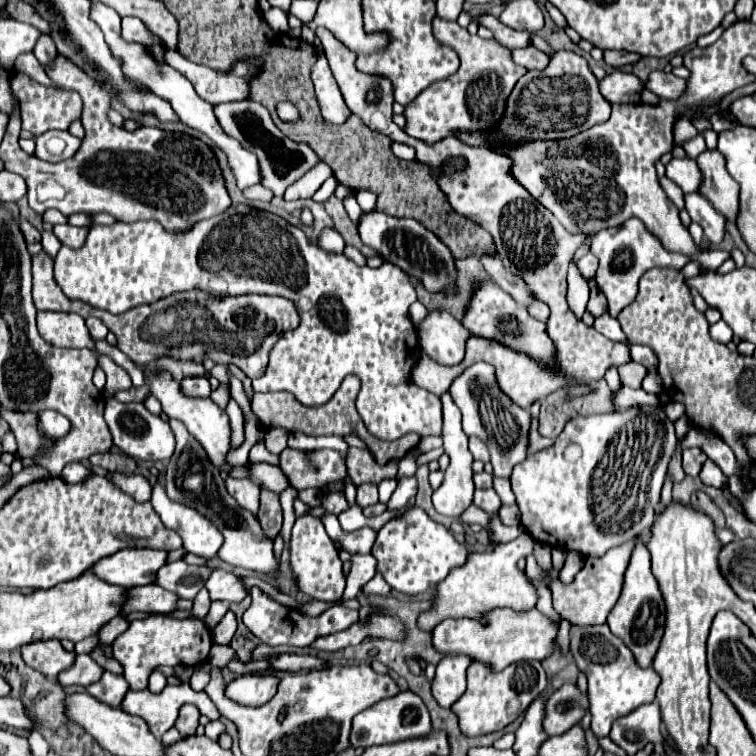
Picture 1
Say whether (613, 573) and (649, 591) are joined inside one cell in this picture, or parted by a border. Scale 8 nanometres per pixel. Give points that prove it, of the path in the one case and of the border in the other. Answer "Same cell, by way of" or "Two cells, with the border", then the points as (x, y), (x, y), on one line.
Two cells, with the border (609, 614), (620, 598), (624, 575), (635, 547), (634, 540)

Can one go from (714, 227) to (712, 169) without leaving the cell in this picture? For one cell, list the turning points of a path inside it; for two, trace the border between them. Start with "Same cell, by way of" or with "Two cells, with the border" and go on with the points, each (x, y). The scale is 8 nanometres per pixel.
Two cells, with the border (699, 193), (705, 196), (707, 200), (710, 200), (711, 204), (713, 204), (713, 206), (721, 214), (723, 214), (723, 216), (726, 216), (728, 221)

